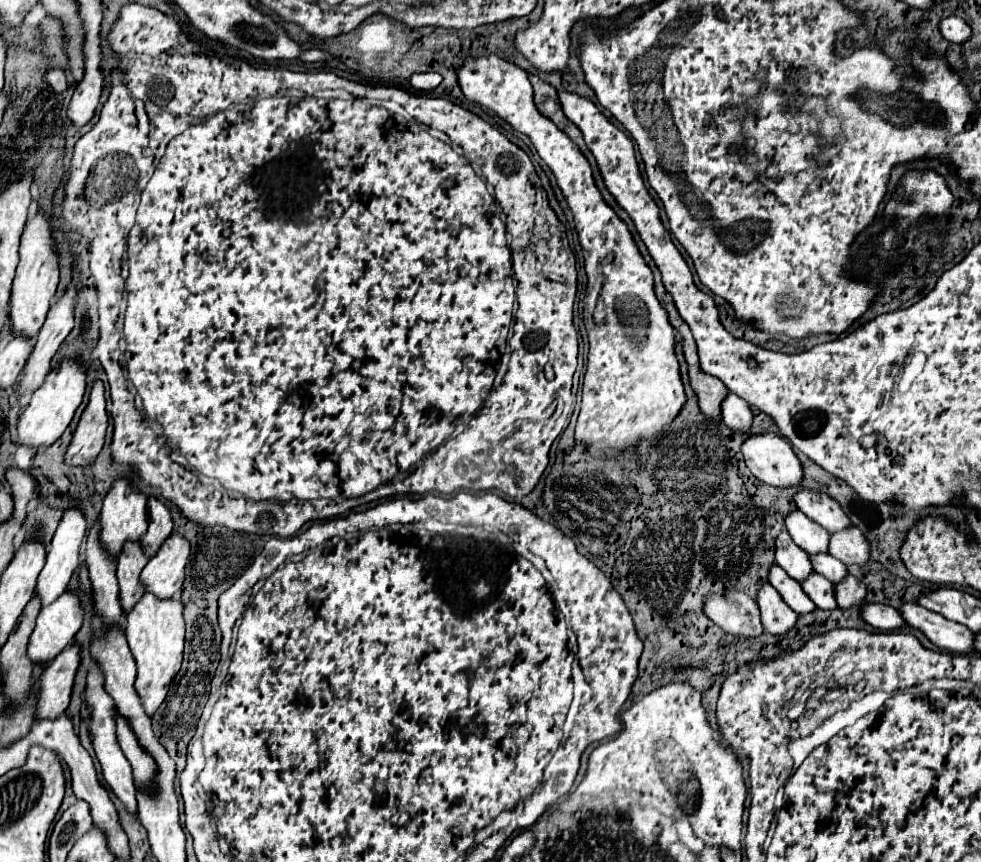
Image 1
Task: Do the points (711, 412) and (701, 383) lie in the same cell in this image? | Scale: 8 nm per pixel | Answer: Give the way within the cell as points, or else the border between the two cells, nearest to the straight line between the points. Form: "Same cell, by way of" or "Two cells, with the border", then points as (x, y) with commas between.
Same cell, by way of (706, 398)

